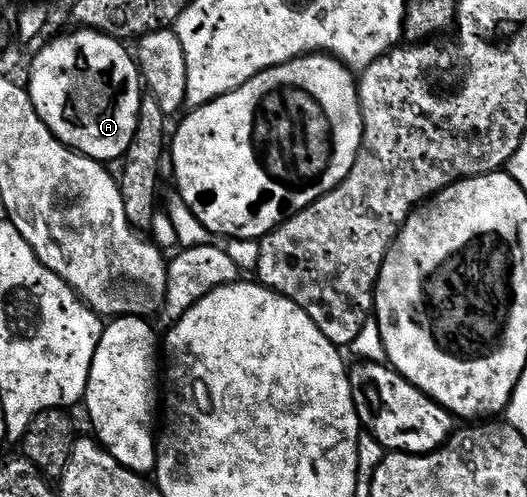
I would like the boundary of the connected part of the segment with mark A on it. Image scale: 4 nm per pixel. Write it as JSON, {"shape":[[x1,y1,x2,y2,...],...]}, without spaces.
{"shape":[[88,28,72,30,69,36,60,36,52,40,32,60,32,73,28,76,26,87,28,97,38,110,38,118,46,122,52,133,75,152,89,156,91,160,109,162,124,158,134,142,138,130,140,99,142,97,142,77,140,65,133,53,128,52,123,43,101,32,92,32]]}

